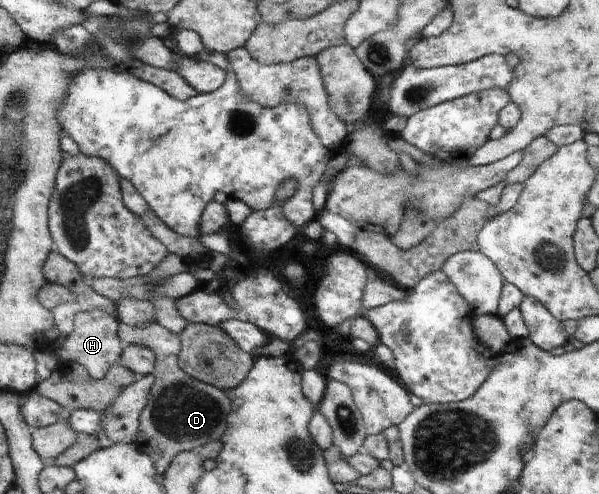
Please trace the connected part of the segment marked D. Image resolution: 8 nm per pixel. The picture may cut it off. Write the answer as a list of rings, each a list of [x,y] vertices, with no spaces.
[[[156,321],[147,327],[133,327],[122,323],[119,328],[122,340],[149,348],[155,354],[156,382],[149,392],[149,400],[141,412],[138,439],[134,444],[148,453],[162,475],[182,451],[194,451],[214,441],[221,441],[229,428],[227,417],[231,400],[222,389],[199,381],[180,368],[181,337],[159,325]]]

